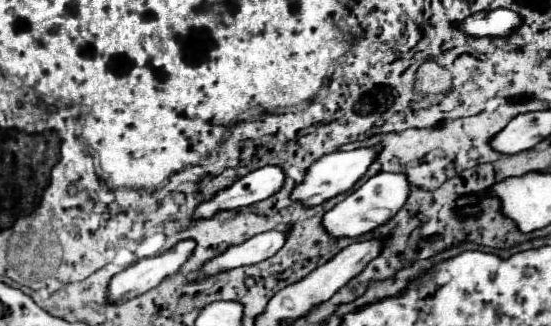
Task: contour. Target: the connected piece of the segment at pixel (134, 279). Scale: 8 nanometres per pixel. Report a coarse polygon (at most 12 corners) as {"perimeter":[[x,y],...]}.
{"perimeter":[[196,241],[140,259],[112,277],[108,299],[122,303],[180,271]]}

